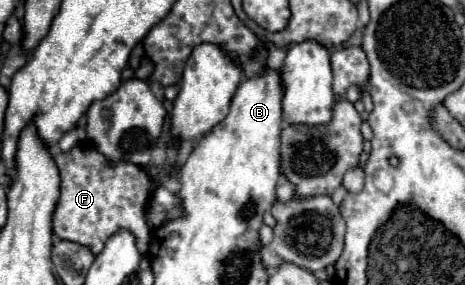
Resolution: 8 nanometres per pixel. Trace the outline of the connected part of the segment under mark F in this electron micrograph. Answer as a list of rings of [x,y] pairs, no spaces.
[[[76,146],[68,154],[54,154],[56,166],[62,176],[62,196],[54,212],[54,234],[60,240],[72,240],[88,246],[94,254],[100,254],[106,240],[120,228],[128,228],[136,234],[138,250],[144,254],[150,244],[150,228],[146,224],[146,202],[152,192],[152,182],[142,166],[132,162],[120,162],[120,166],[108,166],[106,158],[86,146]]]

